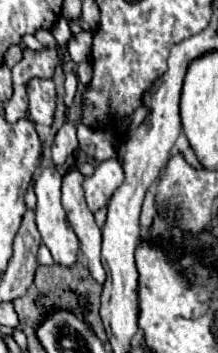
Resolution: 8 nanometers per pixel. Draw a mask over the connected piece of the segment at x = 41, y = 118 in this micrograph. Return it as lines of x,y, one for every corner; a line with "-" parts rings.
31,78
27,84
27,116
37,124
51,126
55,112
55,84
49,78

